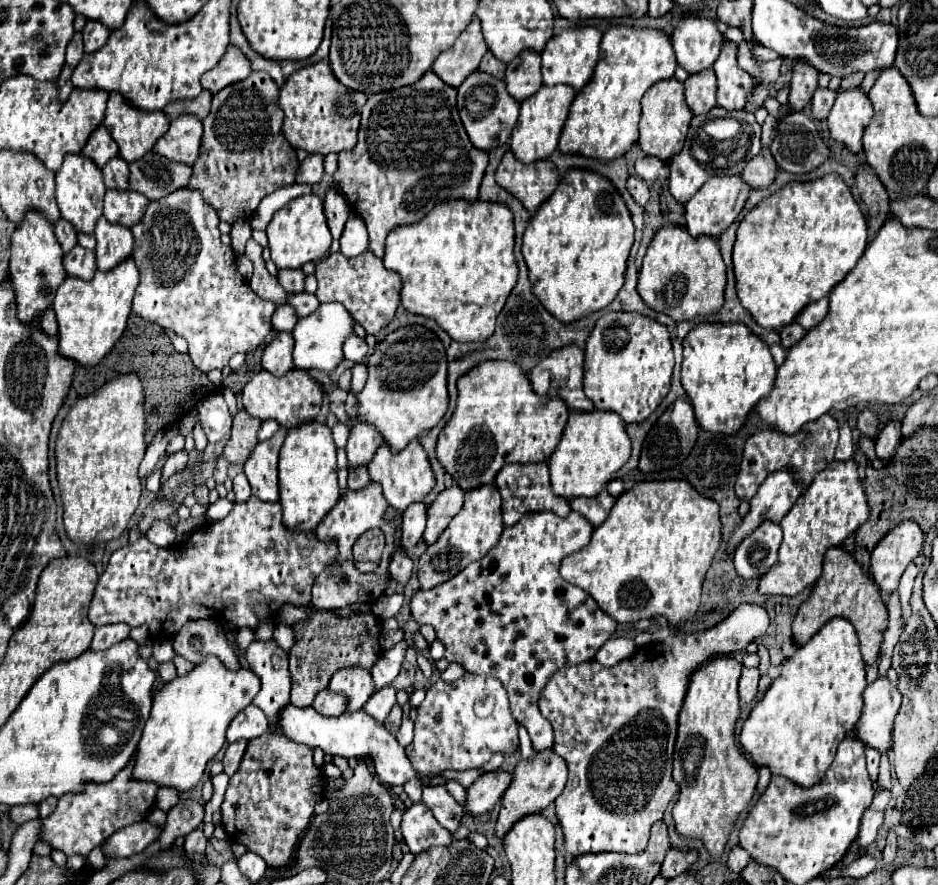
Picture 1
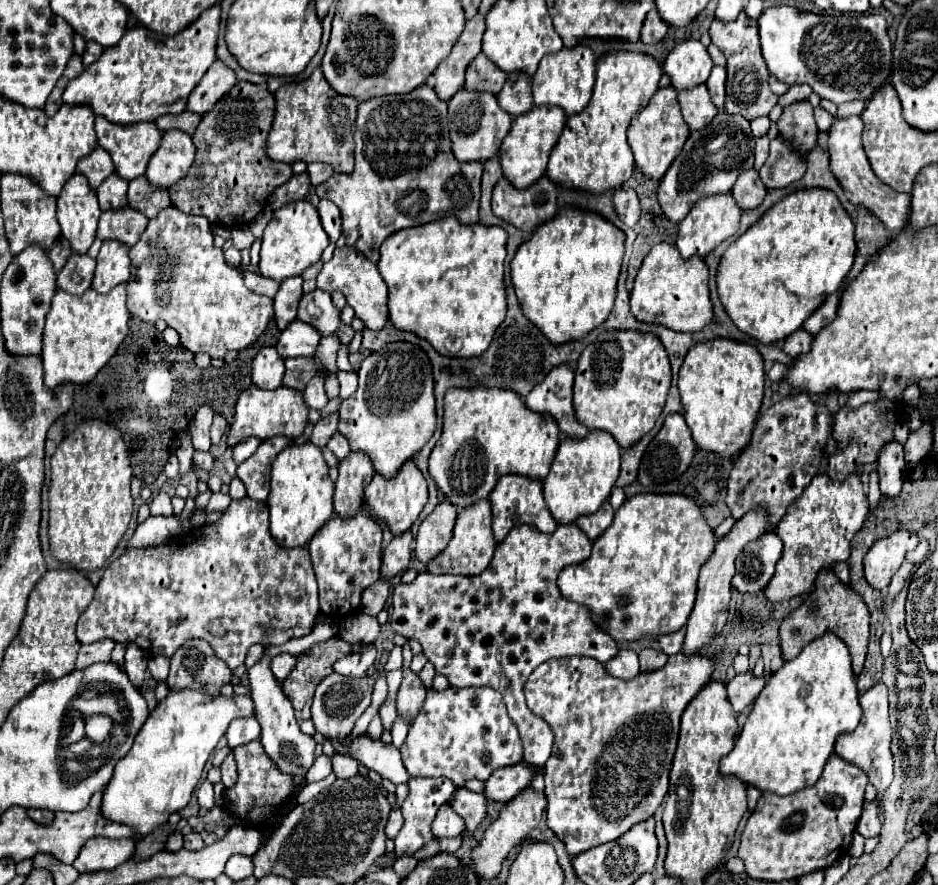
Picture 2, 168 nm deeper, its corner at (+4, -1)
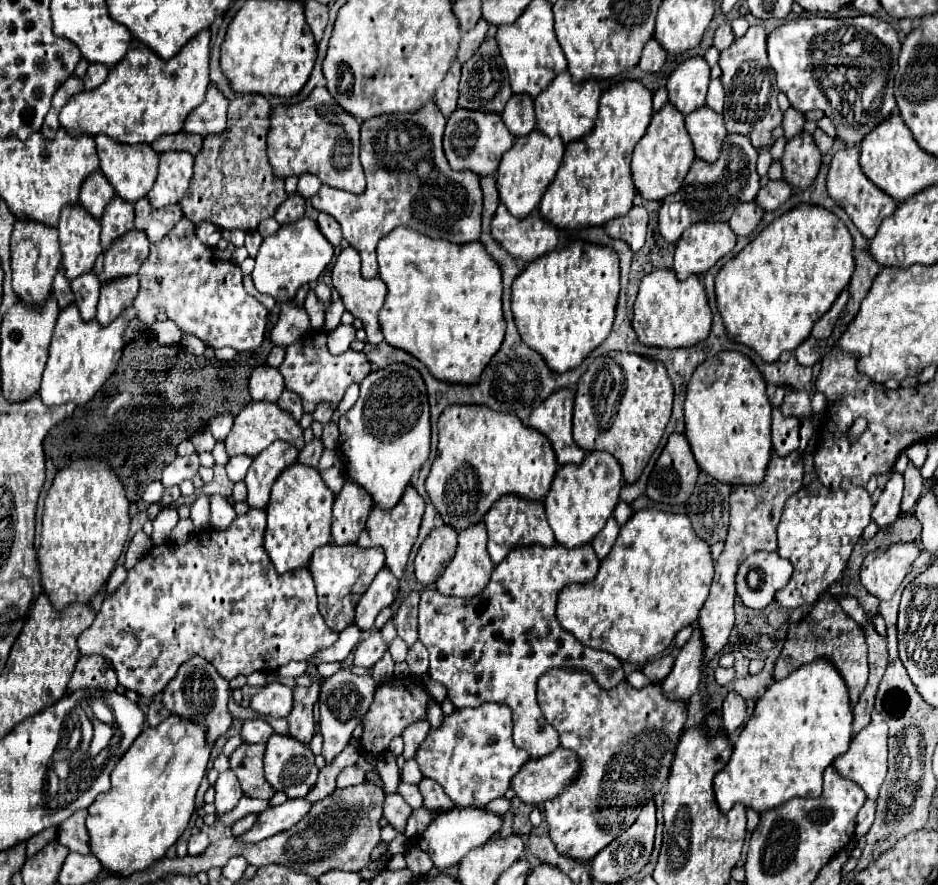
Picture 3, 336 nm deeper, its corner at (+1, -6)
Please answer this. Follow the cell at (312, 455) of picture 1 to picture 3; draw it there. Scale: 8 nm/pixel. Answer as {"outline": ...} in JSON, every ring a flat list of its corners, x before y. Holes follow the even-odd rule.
{"outline":[[295,463,287,467,273,483,271,499,267,507,267,529,263,547,279,573,307,567,315,549,331,543,331,507,333,493,323,483,321,475,313,467]]}

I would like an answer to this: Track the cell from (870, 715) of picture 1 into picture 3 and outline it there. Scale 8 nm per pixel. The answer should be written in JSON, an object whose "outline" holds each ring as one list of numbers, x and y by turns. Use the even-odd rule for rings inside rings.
{"outline":[[867,725,849,745,849,751,835,759,837,773,859,785,867,799,875,801,887,775,887,725]]}

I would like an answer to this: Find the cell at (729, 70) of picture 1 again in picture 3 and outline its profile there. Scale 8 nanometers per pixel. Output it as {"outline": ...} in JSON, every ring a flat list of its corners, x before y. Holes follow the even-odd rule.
{"outline":[[711,79,709,83,709,93,707,93,707,107,711,107,715,113,723,111,723,99,725,99,725,91,719,79]]}

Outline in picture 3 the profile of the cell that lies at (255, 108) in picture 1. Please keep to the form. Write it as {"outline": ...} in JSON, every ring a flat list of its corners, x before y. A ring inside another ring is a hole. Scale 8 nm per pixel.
{"outline":[[261,95,235,97,229,103,229,127,225,135,203,141,201,153,195,157,195,175,189,191,179,207,183,215,193,221,209,221,219,229,255,231,257,225,273,217,277,207,287,199,283,181,277,179,267,161,267,129,271,105]]}

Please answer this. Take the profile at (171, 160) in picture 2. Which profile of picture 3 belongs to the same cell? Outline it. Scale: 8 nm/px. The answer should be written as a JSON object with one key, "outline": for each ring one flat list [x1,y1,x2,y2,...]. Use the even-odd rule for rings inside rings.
{"outline":[[169,151,161,155,159,175,149,191,147,199,155,209,163,209,167,205,179,203,185,195,189,181,193,177,193,157,183,151]]}

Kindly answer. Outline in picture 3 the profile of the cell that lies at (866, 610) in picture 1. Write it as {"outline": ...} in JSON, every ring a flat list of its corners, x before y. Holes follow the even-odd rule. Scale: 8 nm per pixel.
{"outline":[[823,593,819,597,819,601,815,603,813,611,807,617,803,617,799,623,791,623,783,651,775,663,773,679,775,681,785,679,795,669,799,669,815,659,829,659,835,665,835,669,839,671,839,675,843,677,843,681,849,689,849,701,851,701,851,705,855,705,867,683,867,673,869,673,865,631,841,609,839,601,829,593]]}

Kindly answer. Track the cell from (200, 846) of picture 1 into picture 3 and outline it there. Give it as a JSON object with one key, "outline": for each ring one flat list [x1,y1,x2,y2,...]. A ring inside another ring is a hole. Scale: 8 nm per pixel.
{"outline":[[201,831,201,833,191,835,191,839,189,839,189,855,197,857,197,855,201,855,207,847,209,847,209,837,207,837,207,833]]}

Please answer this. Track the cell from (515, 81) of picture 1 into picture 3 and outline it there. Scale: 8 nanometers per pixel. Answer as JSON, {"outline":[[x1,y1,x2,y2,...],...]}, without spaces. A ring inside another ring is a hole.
{"outline":[[513,95,501,113,513,137,525,137,535,129,533,99,529,95]]}

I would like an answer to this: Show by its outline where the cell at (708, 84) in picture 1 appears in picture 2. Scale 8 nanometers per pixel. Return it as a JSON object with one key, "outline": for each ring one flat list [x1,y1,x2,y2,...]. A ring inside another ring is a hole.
{"outline":[[704,84,694,86,690,90,680,90,678,102,690,130,702,130,718,114,718,108,714,106]]}

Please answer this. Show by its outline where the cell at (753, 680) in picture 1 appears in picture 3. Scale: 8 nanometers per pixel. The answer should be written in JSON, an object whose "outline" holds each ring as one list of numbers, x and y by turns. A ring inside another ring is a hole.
{"outline":[[731,691,727,695,727,699,725,699,725,703,723,703,721,713,723,713,723,725,721,725,721,729,725,731,725,735,731,735,745,721,745,699,741,699,739,695,735,695]]}

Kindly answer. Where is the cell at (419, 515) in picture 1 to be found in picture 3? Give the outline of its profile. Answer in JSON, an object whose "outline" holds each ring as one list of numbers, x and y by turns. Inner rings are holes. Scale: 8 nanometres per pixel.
{"outline":[[383,569,373,579,373,583,365,591,365,595,359,599,359,603,355,607,353,625,357,625,359,631,373,629,375,617,379,615,381,609,389,607,395,601,397,593,399,593,399,579,393,577,393,575,389,575,389,571]]}

